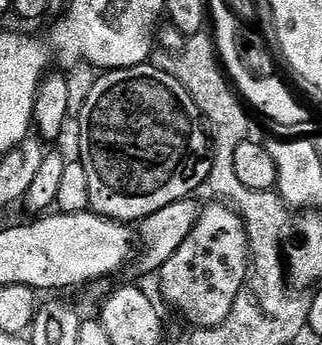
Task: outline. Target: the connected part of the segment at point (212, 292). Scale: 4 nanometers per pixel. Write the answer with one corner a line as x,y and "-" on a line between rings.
213,202
217,204
205,204
199,214
199,220
195,222
195,230
187,234
183,246
167,258
167,262
161,267
159,279
161,279
161,296
182,316
190,320
194,329
214,328
222,324
231,314
235,306
235,298
239,298
239,290
249,273
249,243
245,227
241,221
241,215
228,203

